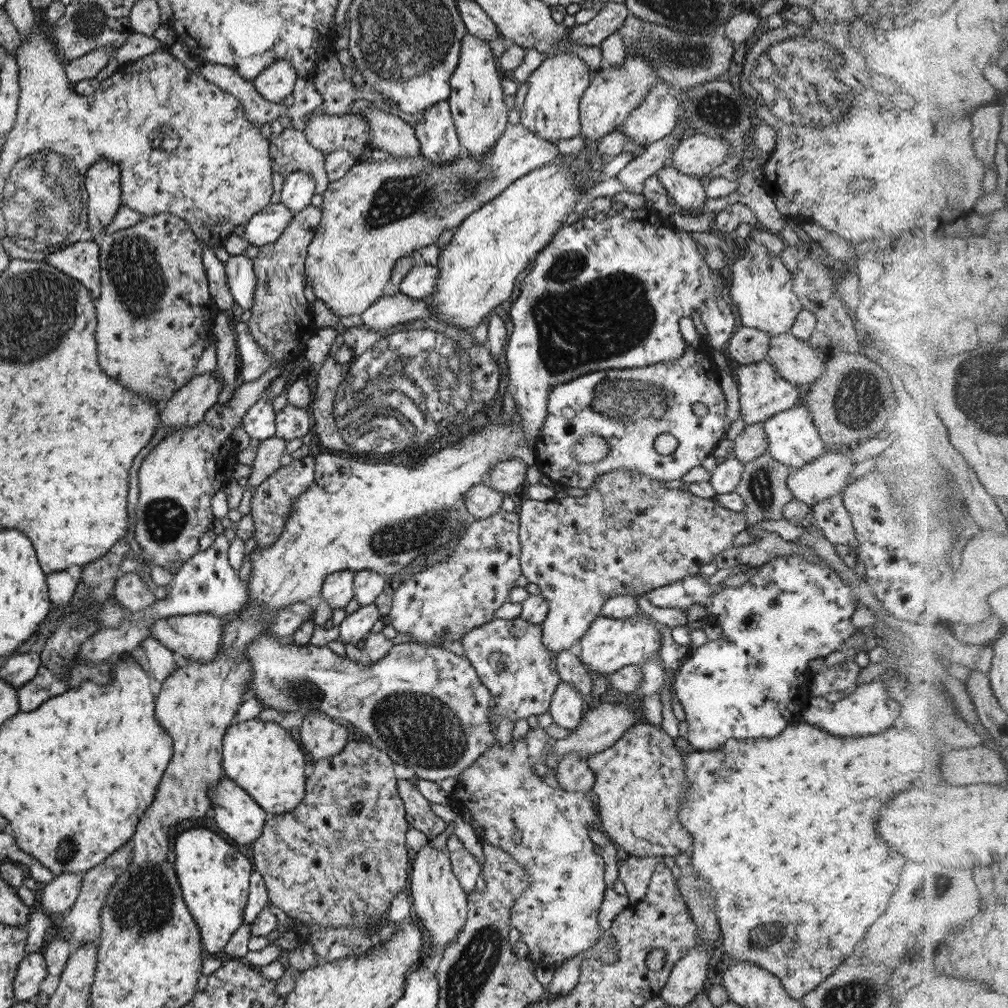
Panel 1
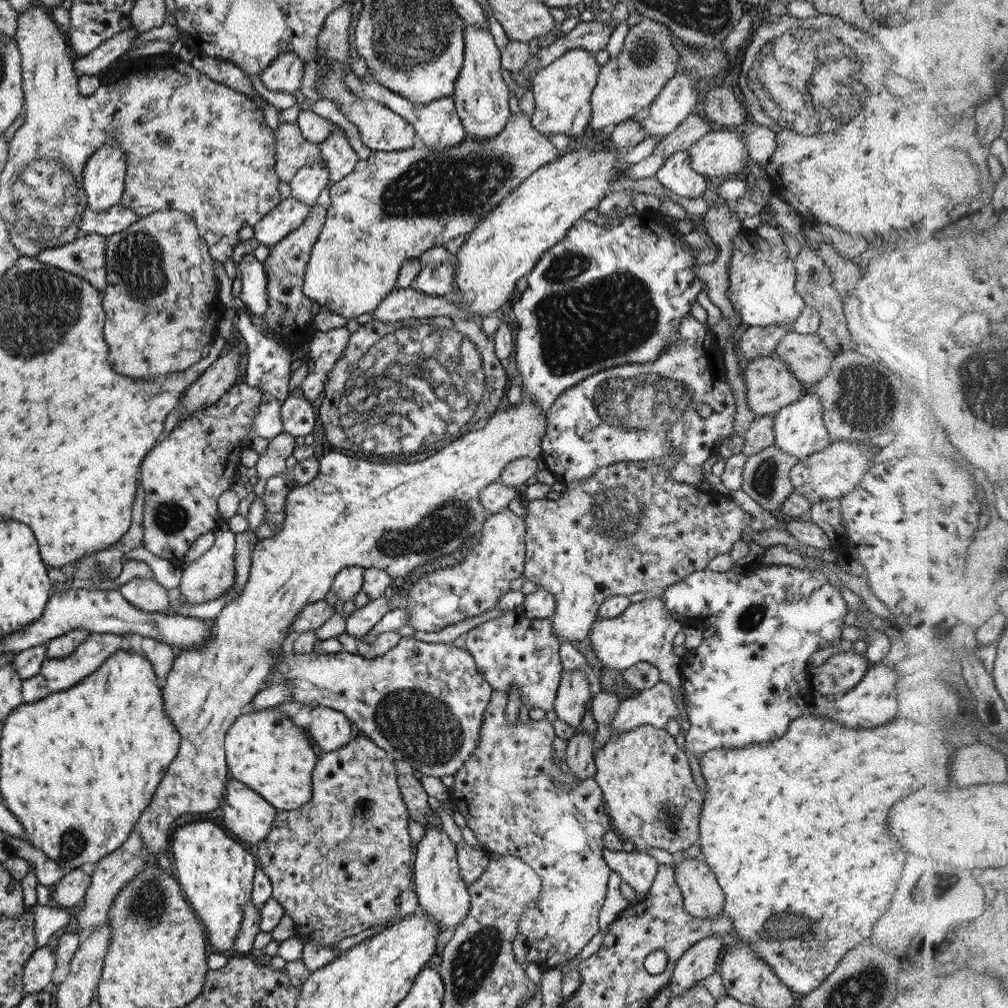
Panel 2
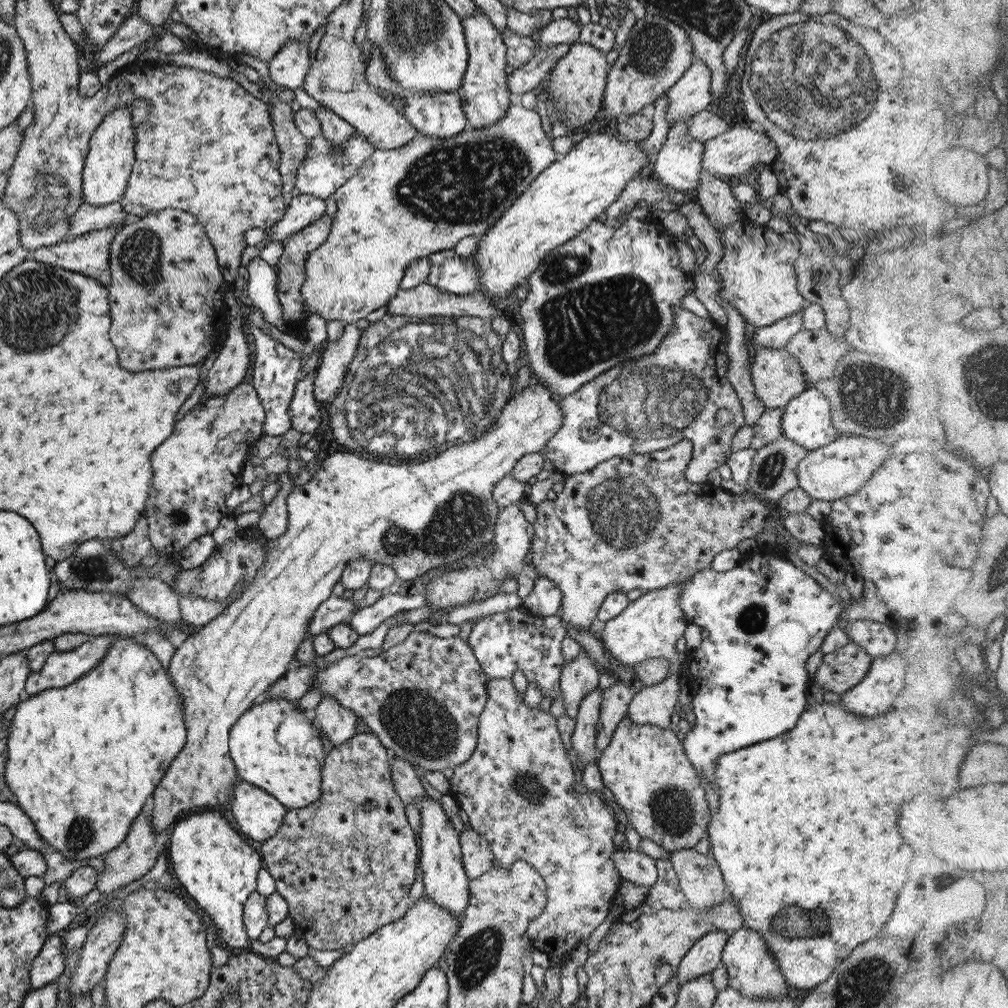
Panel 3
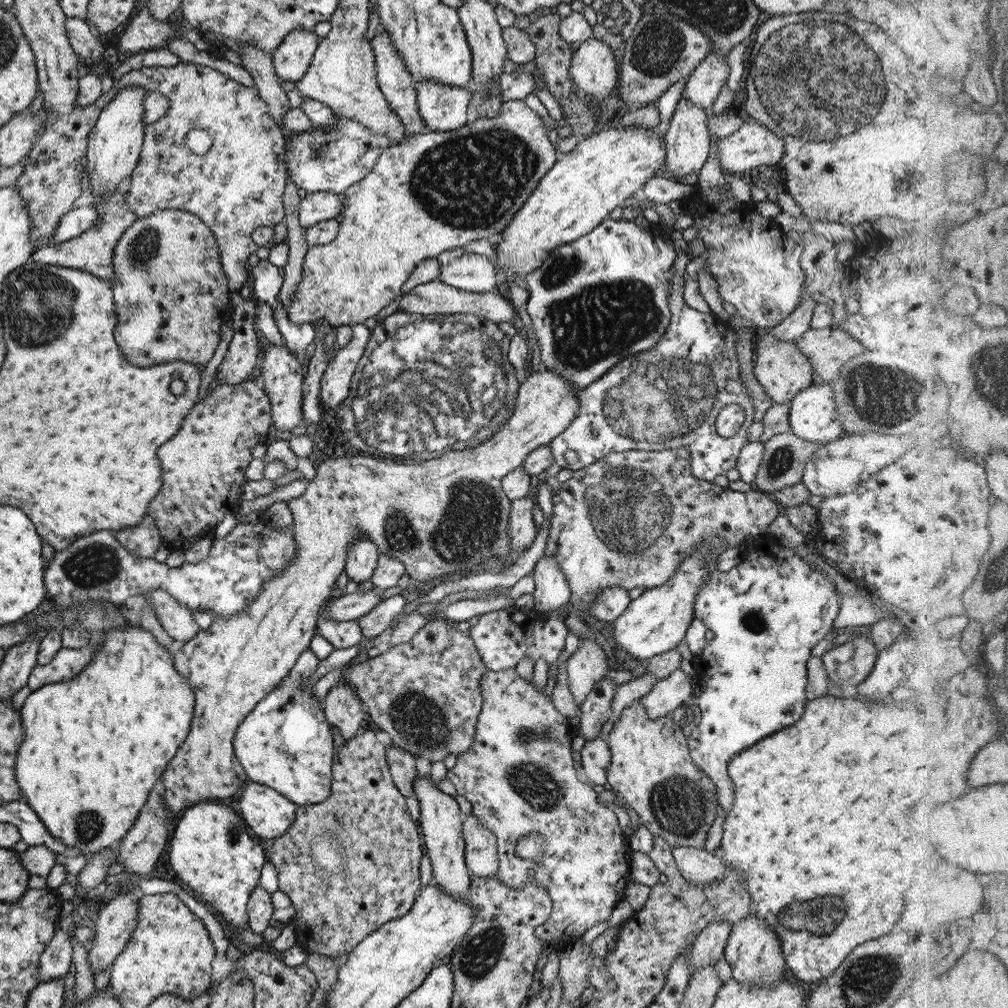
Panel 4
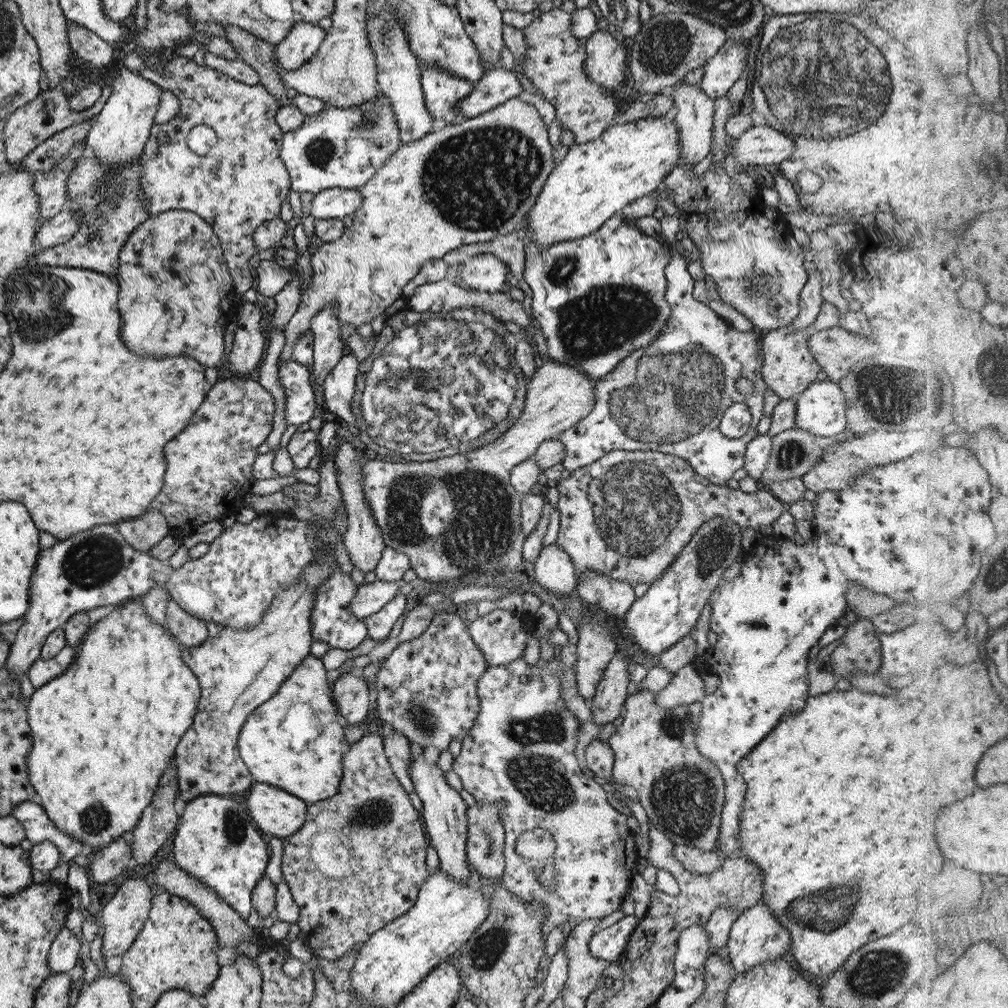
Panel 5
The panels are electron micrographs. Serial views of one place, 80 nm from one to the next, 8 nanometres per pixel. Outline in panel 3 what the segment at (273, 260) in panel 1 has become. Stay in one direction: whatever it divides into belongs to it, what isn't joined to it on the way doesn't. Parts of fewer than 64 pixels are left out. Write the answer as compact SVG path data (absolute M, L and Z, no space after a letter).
M324 214L319 220L305 225L305 228L292 233L287 243L283 243L283 253L279 261L272 266L277 275L276 295L281 303L283 318L288 326L289 334L296 334L299 329L306 329L304 326L305 318L304 304L300 295L300 286L304 281L304 260L305 257L315 250L320 244L325 242L330 231L331 219Z

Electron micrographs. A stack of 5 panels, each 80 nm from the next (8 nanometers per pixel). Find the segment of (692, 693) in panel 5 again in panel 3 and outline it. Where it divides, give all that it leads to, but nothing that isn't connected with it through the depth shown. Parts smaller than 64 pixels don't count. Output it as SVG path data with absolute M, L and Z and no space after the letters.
M667 675L661 682L642 686L627 705L624 716L638 725L668 728L671 715L678 709L679 679L680 676Z

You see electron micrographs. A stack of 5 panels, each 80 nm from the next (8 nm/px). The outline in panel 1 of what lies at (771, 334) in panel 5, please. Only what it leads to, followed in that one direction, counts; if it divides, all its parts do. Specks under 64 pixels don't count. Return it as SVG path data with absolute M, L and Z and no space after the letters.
M764 360L745 364L737 368L735 374L737 380L738 402L739 402L739 416L743 420L743 426L751 426L759 422L767 421L771 416L788 410L797 404L799 396L797 386L783 380L769 362Z

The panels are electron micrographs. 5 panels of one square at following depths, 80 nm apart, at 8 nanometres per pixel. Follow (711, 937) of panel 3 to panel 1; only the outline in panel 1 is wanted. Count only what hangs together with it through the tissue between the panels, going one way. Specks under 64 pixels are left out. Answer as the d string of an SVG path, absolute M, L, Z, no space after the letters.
M695 945L673 966L658 995L666 1005L683 1006L706 988L709 952L712 952L709 947Z

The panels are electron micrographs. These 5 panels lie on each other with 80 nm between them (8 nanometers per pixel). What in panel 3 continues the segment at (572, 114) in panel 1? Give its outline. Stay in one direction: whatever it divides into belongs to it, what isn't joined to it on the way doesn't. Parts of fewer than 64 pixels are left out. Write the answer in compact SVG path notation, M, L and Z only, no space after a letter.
M579 41L571 44L565 56L556 61L556 64L537 88L539 98L548 100L553 108L549 112L550 125L557 119L566 128L577 128L581 127L581 124L593 120L593 117L600 110L609 67L610 65L605 58L599 54L599 50L590 44Z

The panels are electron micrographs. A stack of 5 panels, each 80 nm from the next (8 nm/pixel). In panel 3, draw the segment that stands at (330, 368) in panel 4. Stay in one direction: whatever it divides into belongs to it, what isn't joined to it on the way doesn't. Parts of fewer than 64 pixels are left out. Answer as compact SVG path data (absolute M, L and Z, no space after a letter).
M354 323L344 324L343 334L335 342L325 340L321 344L320 360L313 375L313 396L317 401L333 401L343 385L345 371L353 361L355 346L359 343L362 330Z

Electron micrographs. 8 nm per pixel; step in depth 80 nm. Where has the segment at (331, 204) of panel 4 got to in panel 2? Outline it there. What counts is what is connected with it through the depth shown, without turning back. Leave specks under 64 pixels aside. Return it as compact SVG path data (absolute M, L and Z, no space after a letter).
M291 196L282 199L262 220L251 226L255 240L267 247L277 244L306 219L311 209L312 205L299 202Z

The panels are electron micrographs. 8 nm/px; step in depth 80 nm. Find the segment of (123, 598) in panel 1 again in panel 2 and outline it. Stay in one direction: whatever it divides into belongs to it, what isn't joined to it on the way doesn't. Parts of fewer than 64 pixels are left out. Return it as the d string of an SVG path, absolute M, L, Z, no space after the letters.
M132 578L119 586L118 591L137 610L170 614L168 612L170 610L170 602L167 599L168 590L153 578Z

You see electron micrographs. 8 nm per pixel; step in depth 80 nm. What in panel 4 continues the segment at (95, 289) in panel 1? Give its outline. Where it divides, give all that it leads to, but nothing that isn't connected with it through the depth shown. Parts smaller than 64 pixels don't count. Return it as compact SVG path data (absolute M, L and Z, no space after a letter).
M125 177L103 201L94 200L93 205L98 212L98 219L85 232L75 238L65 240L59 244L47 244L31 253L30 260L33 263L53 265L56 267L70 268L98 276L100 279L112 281L113 267L112 256L114 246L119 237L135 222L138 216L129 210L126 205L126 196L130 177Z

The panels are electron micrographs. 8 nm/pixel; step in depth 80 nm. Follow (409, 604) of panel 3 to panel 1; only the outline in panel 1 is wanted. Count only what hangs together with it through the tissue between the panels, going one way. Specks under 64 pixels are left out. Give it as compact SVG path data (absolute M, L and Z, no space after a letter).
M374 603L360 606L355 612L346 616L338 625L337 641L343 646L347 643L355 645L358 640L366 638L371 626L379 620L379 616L379 610Z

